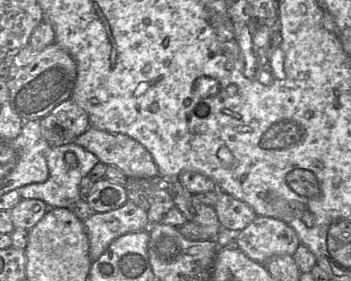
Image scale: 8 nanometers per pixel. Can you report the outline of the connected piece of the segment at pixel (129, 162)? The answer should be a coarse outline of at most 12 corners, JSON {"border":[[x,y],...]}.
{"border":[[90,126],[73,143],[127,178],[159,176],[126,134]]}

